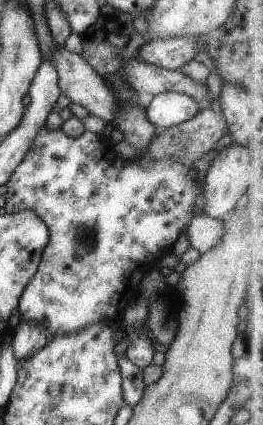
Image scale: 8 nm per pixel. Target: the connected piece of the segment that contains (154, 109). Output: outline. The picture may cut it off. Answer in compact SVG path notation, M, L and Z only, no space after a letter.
M161 91L154 94L144 108L148 121L162 129L189 120L200 108L190 96L175 91Z

